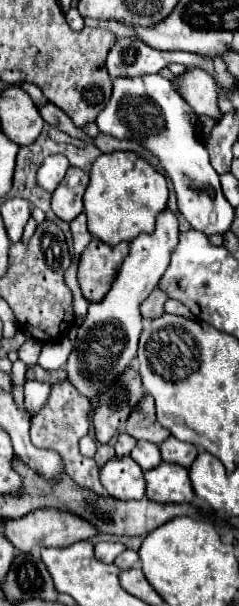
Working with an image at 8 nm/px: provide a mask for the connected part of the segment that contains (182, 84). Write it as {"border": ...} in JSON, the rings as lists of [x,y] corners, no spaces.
{"border":[[[187,70],[173,80],[181,98],[195,110],[195,114],[207,114],[211,118],[221,118],[217,108],[217,86],[213,78],[203,70]]]}

